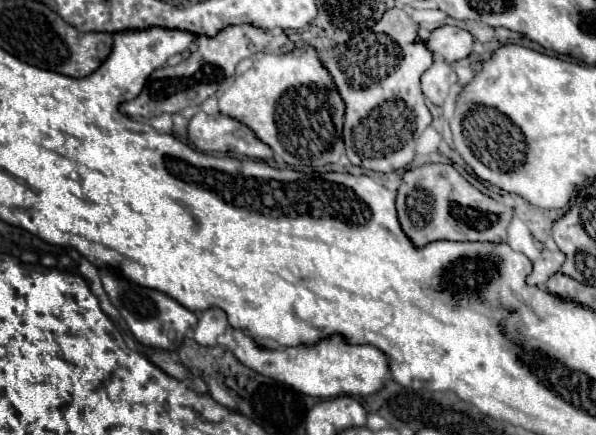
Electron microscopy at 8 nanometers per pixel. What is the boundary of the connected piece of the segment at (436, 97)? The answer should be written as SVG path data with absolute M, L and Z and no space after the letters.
M443 58L435 60L433 66L421 76L423 94L437 106L443 106L453 84L457 84L457 74Z

